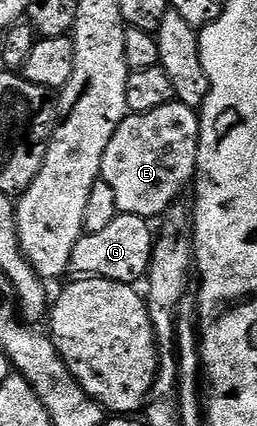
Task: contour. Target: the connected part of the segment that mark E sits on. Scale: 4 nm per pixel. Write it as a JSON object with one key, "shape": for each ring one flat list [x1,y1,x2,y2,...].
{"shape":[[174,101,153,108,153,112,140,114,128,113,122,124,113,132,109,148,101,160,101,181,113,188,113,197,117,199,117,208,121,214,141,216,148,220,166,215,168,208,176,205,179,193,192,185,199,151,199,116,196,110]]}

